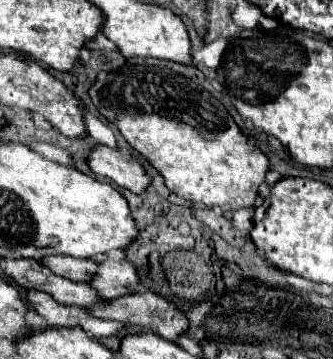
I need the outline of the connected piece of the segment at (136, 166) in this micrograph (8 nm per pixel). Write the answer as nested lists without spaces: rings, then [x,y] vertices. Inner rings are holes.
[[[99,145],[89,155],[89,167],[93,173],[111,179],[115,185],[125,187],[133,193],[145,193],[151,185],[151,177],[143,165],[129,153]]]

